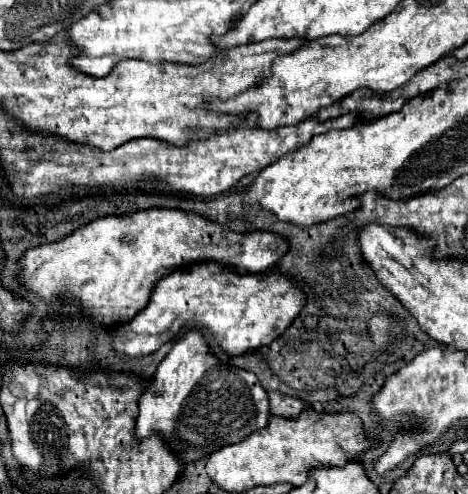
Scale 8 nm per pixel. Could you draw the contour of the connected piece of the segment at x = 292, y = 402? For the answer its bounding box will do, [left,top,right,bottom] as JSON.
[269,391,307,419]

